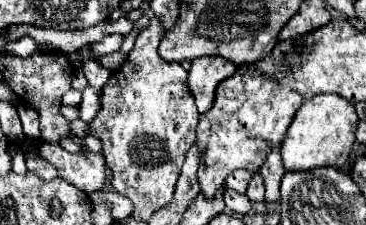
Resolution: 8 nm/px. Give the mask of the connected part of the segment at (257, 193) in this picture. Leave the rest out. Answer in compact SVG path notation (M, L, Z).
M254 172L252 174L252 180L250 180L250 186L248 186L248 192L246 196L250 200L264 200L264 180L262 180L262 174L260 172Z

